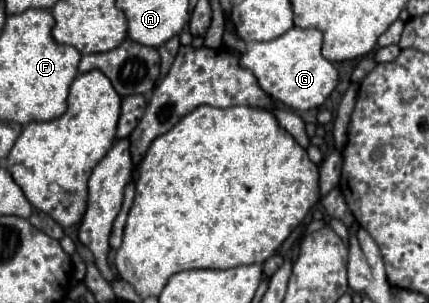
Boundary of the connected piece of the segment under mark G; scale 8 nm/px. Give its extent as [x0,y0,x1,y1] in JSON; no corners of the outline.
[241,27,339,111]

